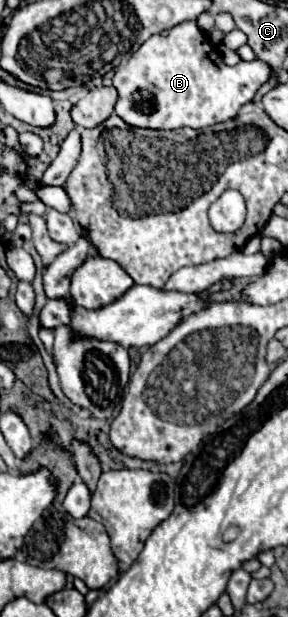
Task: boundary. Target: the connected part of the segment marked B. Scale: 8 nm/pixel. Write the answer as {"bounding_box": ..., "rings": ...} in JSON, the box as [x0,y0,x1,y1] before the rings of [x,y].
{"bounding_box":[113,22,271,128],"rings":[[[187,22],[171,28],[167,36],[151,36],[127,62],[115,68],[113,86],[119,94],[115,114],[135,128],[207,128],[233,118],[243,104],[253,100],[269,76],[271,68],[259,60],[227,66],[215,52],[211,38],[195,22]]]}

